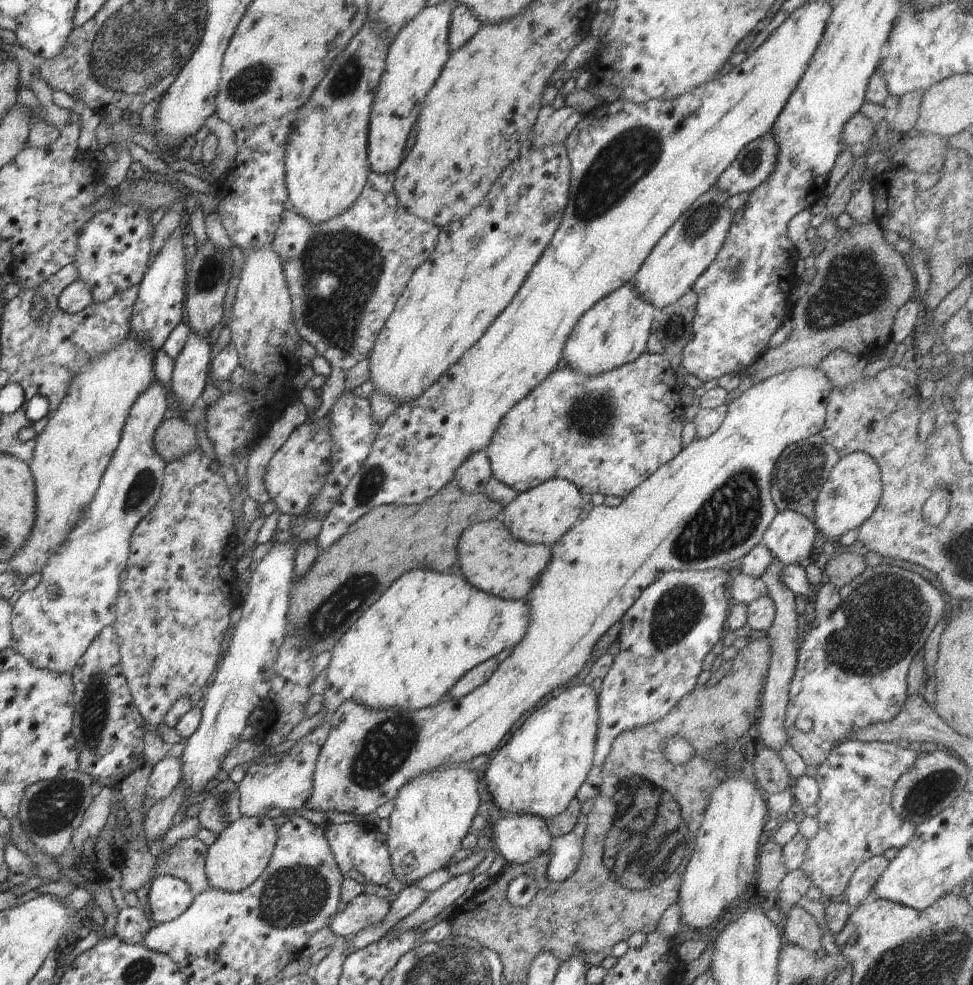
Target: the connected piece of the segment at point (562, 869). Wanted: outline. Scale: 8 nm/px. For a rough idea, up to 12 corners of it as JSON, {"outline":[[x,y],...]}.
{"outline":[[585,815],[552,838],[546,877],[566,880],[583,853]]}

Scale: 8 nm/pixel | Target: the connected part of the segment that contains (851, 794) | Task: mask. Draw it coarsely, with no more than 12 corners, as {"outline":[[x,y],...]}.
{"outline":[[842,741],[815,775],[801,866],[831,900],[914,836],[893,811],[918,752]]}

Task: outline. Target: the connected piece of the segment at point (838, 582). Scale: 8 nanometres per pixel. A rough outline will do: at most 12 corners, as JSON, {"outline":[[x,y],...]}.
{"outline":[[848,550],[826,563],[829,582],[839,589],[861,575],[864,557]]}

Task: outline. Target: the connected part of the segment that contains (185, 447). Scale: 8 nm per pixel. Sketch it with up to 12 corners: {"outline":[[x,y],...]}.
{"outline":[[184,418],[164,419],[153,436],[167,462],[181,459],[199,444]]}

